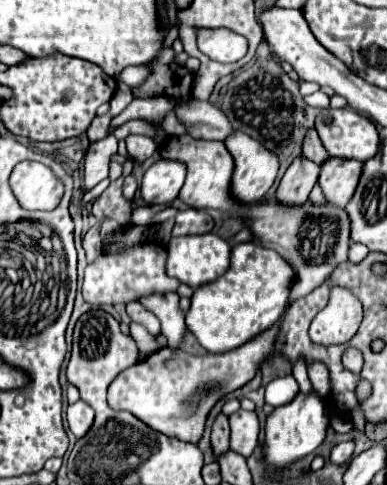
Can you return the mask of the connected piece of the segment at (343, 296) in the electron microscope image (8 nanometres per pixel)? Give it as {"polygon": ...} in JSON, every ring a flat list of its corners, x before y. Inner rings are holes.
{"polygon":[[332,285,326,309,320,311,314,319,312,339,320,345,346,343,348,339,354,337,360,321,362,321,362,309,356,297,352,297,348,289]]}

